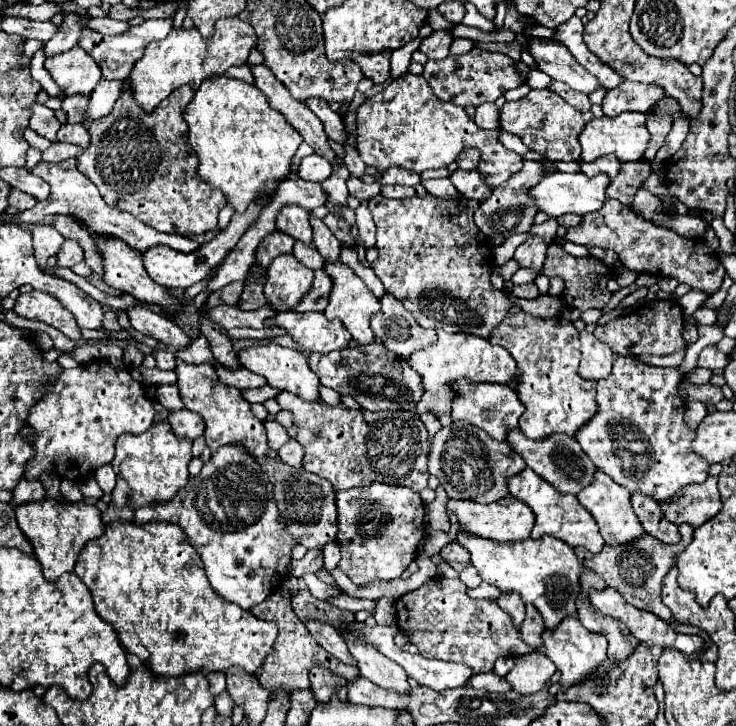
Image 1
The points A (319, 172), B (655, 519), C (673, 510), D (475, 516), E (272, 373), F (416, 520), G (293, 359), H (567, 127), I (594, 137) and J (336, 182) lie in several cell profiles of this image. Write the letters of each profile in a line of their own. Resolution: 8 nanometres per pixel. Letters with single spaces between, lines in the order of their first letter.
A
B
C
D
E G
F
H
I
J

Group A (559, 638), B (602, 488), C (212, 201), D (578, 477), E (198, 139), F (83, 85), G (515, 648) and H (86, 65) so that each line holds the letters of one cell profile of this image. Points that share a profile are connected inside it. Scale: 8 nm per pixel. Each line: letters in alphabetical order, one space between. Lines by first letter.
A
B
C
D
E
F H
G

